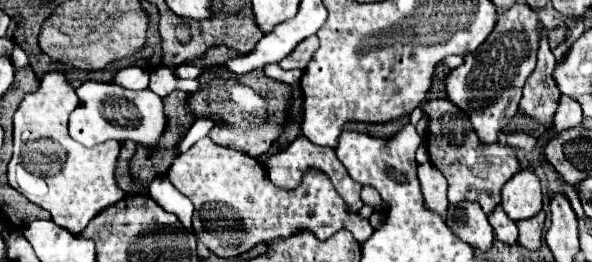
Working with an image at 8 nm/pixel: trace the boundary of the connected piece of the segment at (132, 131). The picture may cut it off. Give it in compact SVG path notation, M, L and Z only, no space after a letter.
M86 81L76 89L76 93L80 105L70 115L70 137L74 137L78 143L94 147L98 143L104 143L106 139L116 139L120 143L130 139L136 145L156 151L160 137L166 129L166 115L162 99L150 89L128 91L114 83Z

